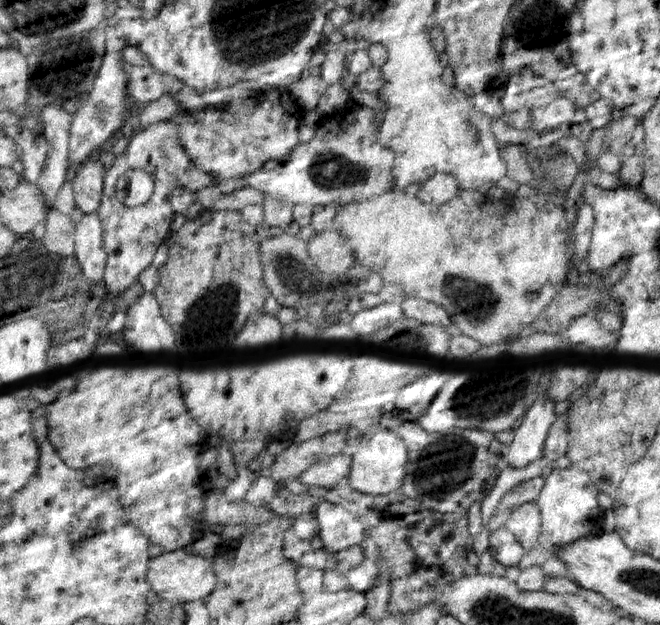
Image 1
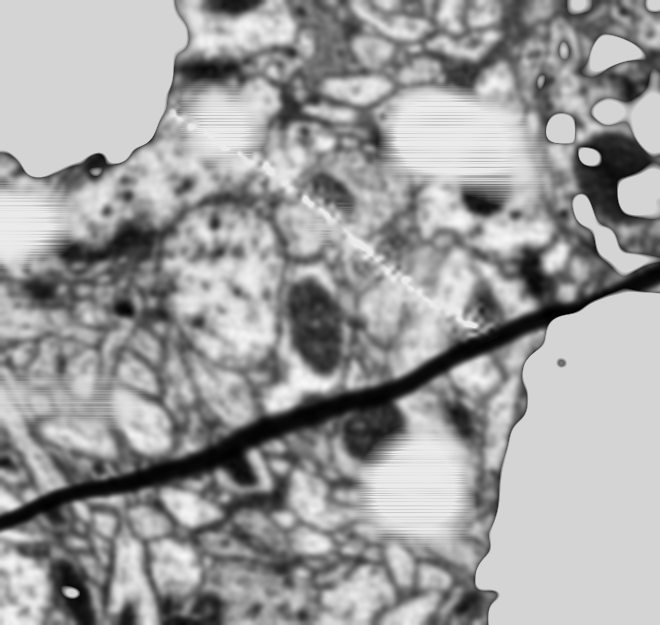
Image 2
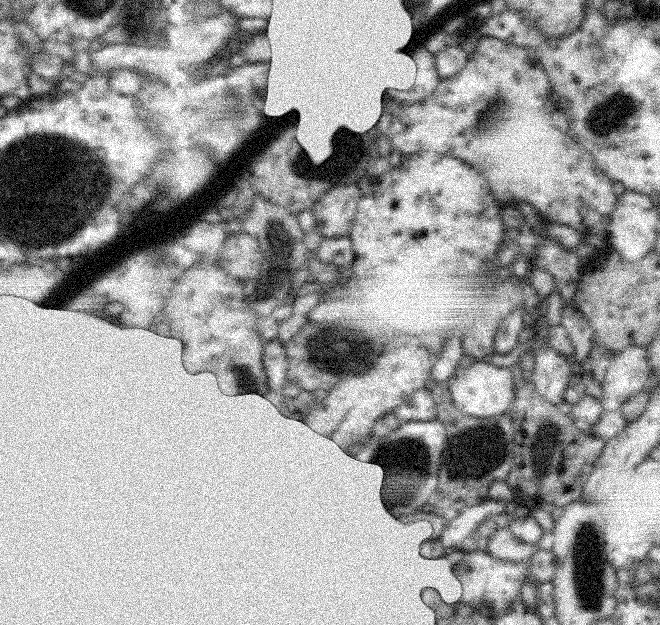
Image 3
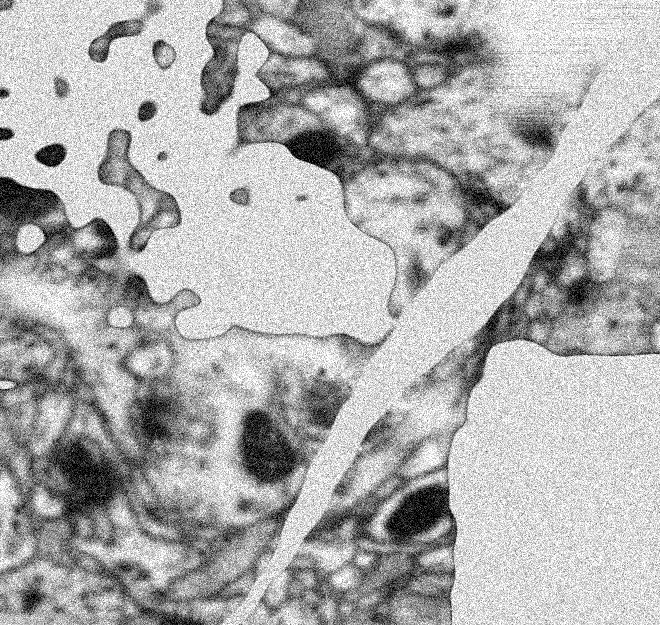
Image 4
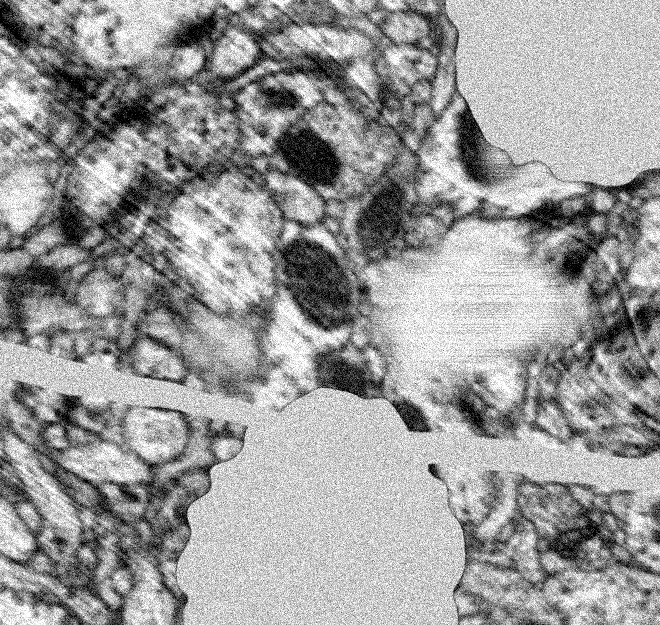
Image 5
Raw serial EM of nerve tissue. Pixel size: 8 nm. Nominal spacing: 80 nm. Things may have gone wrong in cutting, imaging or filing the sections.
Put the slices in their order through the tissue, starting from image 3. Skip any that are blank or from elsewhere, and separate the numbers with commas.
3, 1, 4, 2, 5

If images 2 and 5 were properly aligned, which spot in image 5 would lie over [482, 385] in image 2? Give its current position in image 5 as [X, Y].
[498, 388]

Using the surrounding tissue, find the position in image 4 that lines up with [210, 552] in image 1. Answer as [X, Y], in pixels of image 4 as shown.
[580, 273]

